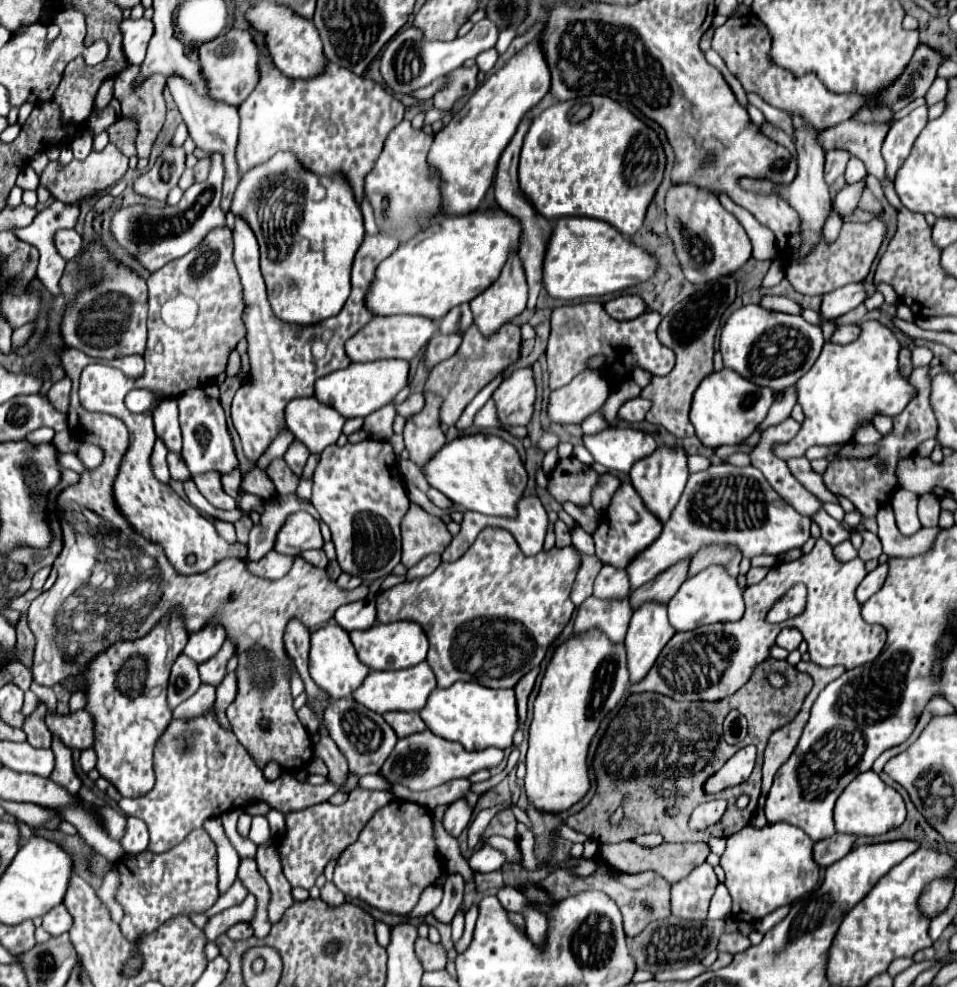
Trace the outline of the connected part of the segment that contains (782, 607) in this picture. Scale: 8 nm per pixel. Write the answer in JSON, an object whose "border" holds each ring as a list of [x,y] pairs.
{"border":[[[795,585],[785,597],[781,597],[781,601],[775,603],[775,607],[767,615],[767,621],[771,621],[771,623],[785,621],[785,619],[801,613],[803,607],[805,607],[805,587]]]}

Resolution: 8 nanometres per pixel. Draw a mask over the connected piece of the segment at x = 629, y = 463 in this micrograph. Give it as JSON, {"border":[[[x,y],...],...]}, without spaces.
{"border":[[[607,427],[595,435],[583,435],[587,451],[603,467],[629,473],[631,467],[657,449],[653,435],[631,427]]]}

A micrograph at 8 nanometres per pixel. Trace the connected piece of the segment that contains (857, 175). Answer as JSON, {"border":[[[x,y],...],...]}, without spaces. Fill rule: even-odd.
{"border":[[[851,157],[849,163],[847,163],[845,181],[847,181],[847,183],[857,183],[857,181],[865,181],[865,177],[867,177],[867,169],[865,169],[863,161]]]}

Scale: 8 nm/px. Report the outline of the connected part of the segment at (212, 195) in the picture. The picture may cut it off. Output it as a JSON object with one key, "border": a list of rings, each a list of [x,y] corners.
{"border":[[[213,153],[209,159],[211,159],[209,177],[203,183],[191,185],[175,207],[161,207],[161,209],[129,207],[113,215],[111,231],[115,239],[121,245],[125,245],[137,259],[141,259],[141,263],[149,271],[163,267],[171,259],[183,257],[185,253],[195,249],[211,229],[225,225],[225,213],[219,207],[221,187],[223,187],[223,177],[225,177],[223,153]]]}

